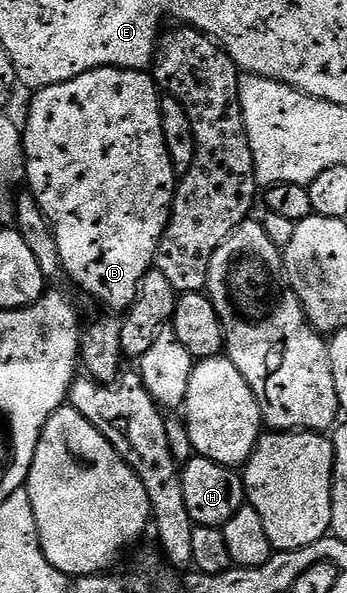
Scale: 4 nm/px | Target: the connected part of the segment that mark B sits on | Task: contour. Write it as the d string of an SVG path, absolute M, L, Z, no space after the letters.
M98 68L89 70L77 78L69 78L69 82L54 84L48 88L38 89L34 93L31 105L27 108L27 125L21 128L23 138L23 158L25 161L25 184L32 196L41 206L45 218L51 224L53 234L57 238L57 250L62 271L83 292L88 292L95 300L100 300L107 310L126 310L131 307L139 293L139 284L147 272L152 271L157 246L167 229L171 217L171 203L175 197L177 175L173 162L170 161L169 150L166 149L165 134L162 133L160 89L155 83L154 75L146 71L134 72L131 68Z

